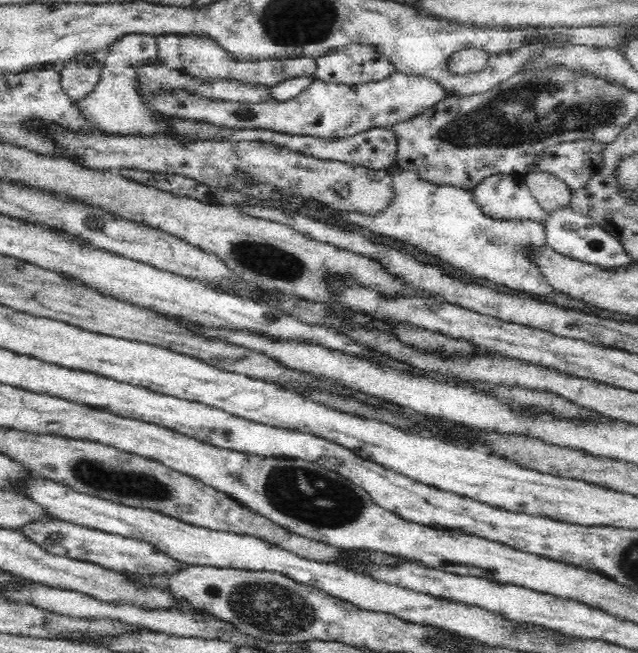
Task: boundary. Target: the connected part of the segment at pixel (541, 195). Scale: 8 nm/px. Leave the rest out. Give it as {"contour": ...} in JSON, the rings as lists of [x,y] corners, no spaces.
{"contour":[[[533,173],[526,175],[525,181],[532,196],[547,213],[556,210],[556,208],[564,208],[571,202],[573,191],[556,175]]]}

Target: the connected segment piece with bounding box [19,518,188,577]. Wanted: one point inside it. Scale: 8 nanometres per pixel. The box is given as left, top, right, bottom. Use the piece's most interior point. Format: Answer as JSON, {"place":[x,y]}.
{"place":[116,552]}

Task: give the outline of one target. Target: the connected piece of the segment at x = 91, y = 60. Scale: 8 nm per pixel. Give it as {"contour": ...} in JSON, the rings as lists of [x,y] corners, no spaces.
{"contour":[[[80,54],[59,65],[61,87],[73,102],[88,96],[100,82],[104,63],[101,54],[95,55]]]}

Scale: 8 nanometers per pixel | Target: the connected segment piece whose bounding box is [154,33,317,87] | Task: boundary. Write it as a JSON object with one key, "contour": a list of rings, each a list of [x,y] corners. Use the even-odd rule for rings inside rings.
{"contour":[[[159,35],[156,37],[156,64],[176,69],[205,83],[213,81],[237,81],[242,85],[264,85],[271,87],[286,79],[300,76],[315,76],[317,62],[313,57],[290,57],[288,59],[266,59],[254,62],[236,61],[218,43],[207,35]]]}

